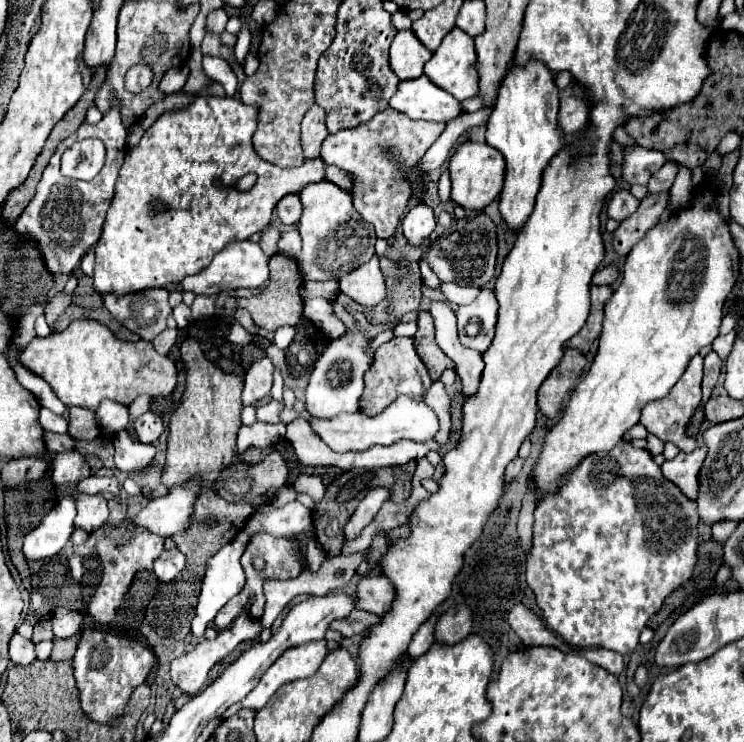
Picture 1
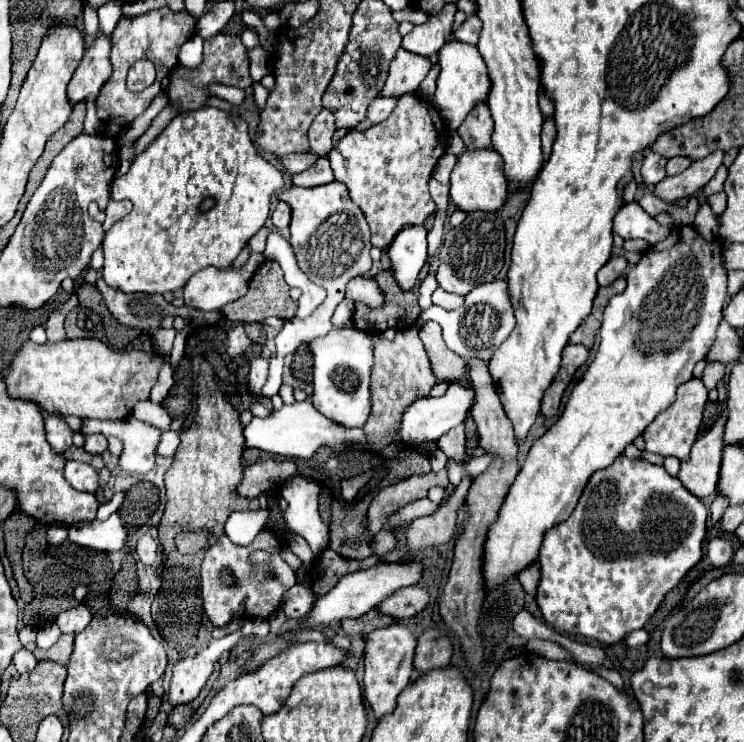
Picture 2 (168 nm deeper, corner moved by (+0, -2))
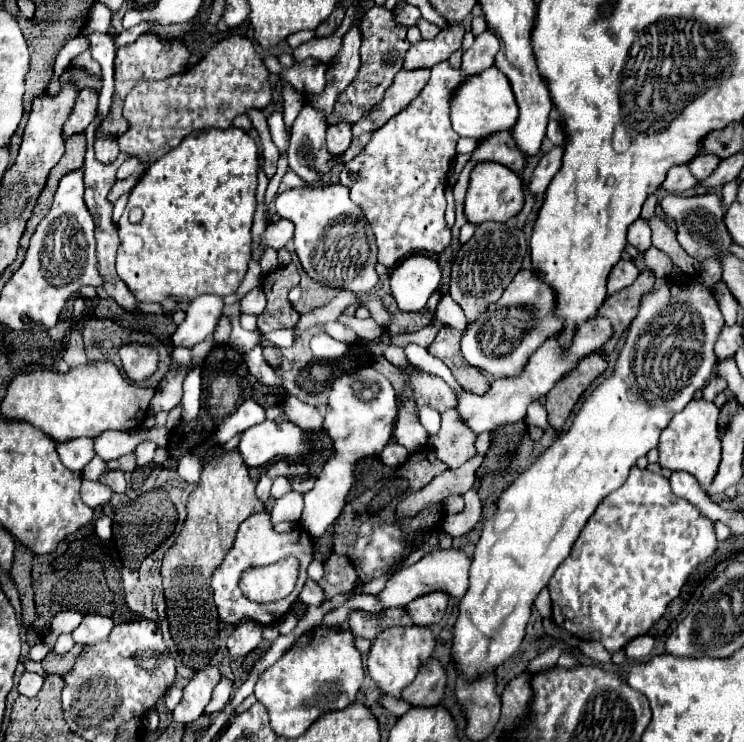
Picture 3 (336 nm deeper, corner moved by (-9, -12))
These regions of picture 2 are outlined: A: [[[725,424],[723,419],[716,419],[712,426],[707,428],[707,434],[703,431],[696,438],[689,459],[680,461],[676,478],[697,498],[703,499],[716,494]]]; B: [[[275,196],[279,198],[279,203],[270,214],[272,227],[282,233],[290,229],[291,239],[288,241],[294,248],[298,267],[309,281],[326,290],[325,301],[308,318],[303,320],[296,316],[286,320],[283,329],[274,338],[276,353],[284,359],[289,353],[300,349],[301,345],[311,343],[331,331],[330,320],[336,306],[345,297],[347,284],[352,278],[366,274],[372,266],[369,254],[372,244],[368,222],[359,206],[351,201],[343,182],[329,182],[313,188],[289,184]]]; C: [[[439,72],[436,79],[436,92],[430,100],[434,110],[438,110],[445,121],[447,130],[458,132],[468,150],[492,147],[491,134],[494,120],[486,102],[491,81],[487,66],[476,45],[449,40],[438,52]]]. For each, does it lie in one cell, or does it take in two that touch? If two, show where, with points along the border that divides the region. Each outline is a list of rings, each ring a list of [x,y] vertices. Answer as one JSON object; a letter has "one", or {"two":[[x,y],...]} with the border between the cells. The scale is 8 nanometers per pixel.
{"A":"one","B":{"two":[[279,201],[283,200],[291,209],[289,228]]},"C":{"two":[[485,100],[482,99],[466,115],[458,129]]}}

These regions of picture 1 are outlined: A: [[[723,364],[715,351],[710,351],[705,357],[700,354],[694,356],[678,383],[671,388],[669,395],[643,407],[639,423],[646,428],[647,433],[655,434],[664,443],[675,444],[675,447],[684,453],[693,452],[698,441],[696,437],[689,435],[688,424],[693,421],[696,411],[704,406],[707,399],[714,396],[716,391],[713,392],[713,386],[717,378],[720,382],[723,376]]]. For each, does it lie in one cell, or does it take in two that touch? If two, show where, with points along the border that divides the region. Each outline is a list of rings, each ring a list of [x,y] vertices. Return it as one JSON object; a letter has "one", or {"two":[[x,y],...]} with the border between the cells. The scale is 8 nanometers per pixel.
{"A":{"two":[[704,357],[701,375],[702,405]]}}

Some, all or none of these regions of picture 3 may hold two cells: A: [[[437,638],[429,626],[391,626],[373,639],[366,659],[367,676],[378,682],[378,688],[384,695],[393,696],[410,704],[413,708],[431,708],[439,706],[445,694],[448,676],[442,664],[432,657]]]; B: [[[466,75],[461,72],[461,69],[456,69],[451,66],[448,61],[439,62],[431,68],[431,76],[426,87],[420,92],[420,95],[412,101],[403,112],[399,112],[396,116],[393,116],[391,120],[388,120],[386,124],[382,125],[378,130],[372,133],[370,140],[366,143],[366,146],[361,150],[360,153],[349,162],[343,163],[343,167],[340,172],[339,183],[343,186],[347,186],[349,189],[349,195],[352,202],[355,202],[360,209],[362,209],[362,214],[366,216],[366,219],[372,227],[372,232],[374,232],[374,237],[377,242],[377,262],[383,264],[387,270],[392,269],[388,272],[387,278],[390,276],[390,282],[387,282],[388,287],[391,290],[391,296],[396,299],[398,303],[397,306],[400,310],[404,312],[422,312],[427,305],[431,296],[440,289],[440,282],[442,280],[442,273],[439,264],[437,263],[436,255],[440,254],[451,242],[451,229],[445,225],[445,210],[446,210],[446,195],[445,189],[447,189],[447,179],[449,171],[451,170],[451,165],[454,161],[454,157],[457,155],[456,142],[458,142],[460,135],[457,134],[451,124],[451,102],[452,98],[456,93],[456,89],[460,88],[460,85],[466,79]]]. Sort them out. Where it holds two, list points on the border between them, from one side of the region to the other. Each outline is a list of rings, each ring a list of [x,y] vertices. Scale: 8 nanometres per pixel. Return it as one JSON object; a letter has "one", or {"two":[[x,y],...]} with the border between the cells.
{"A":{"two":[[431,657],[419,667],[412,681],[399,694],[400,698]]},"B":{"two":[[435,256],[419,253],[408,255],[392,269]]}}

